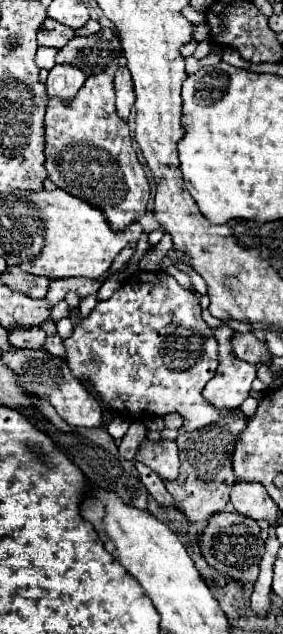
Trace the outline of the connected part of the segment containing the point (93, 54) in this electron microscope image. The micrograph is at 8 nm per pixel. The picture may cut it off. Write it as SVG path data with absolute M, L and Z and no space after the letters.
M102 28L98 34L94 36L74 36L56 56L56 62L58 64L74 64L74 66L80 66L86 74L96 74L96 72L102 72L104 68L108 68L110 64L116 62L116 58L122 54L122 42L118 38L118 34L114 34L112 30L108 28Z

